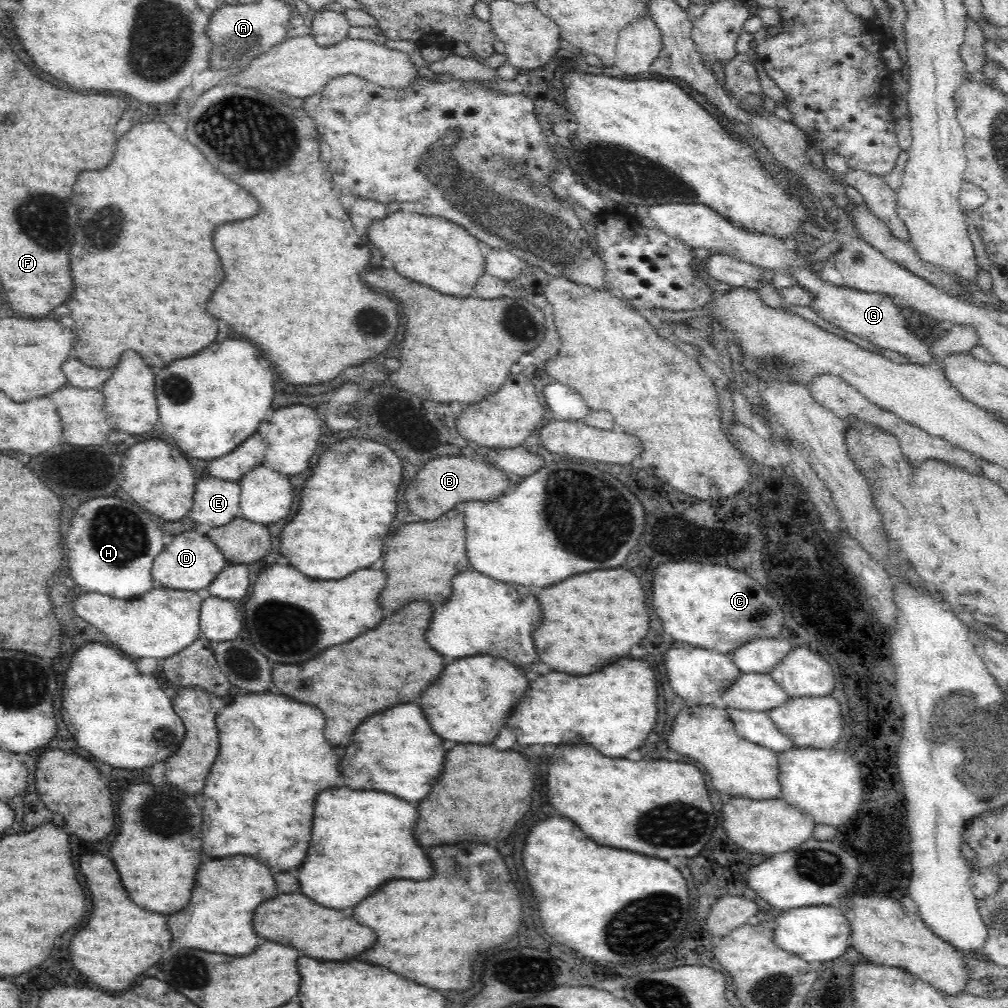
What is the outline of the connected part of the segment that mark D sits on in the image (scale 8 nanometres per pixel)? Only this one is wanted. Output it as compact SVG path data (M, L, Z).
M203 530L184 532L168 540L170 542L167 541L164 550L156 556L151 568L152 581L156 589L198 592L202 588L208 588L212 580L227 566L226 557Z

